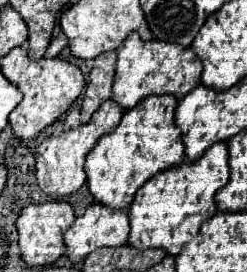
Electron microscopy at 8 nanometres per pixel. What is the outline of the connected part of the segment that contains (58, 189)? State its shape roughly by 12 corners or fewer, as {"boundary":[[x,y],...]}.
{"boundary":[[103,102],[87,124],[35,150],[39,188],[67,196],[85,184],[87,152],[125,110]]}

